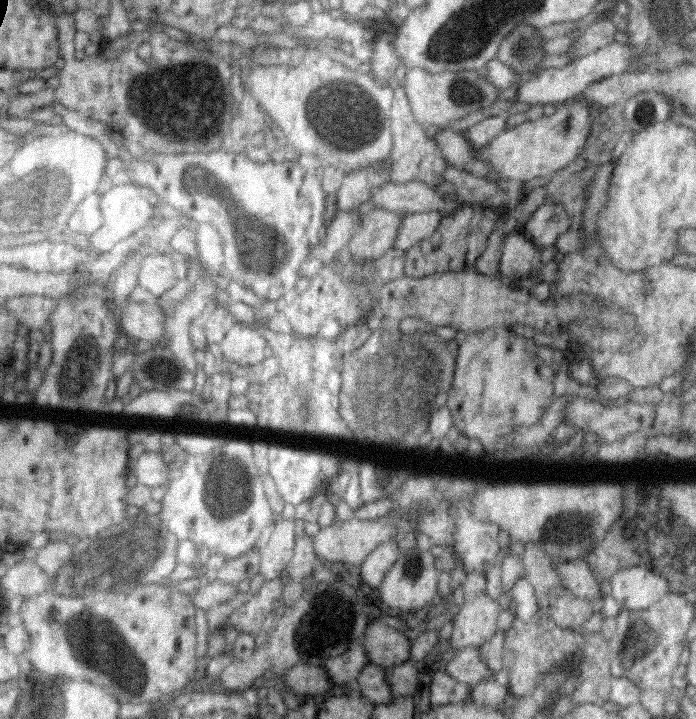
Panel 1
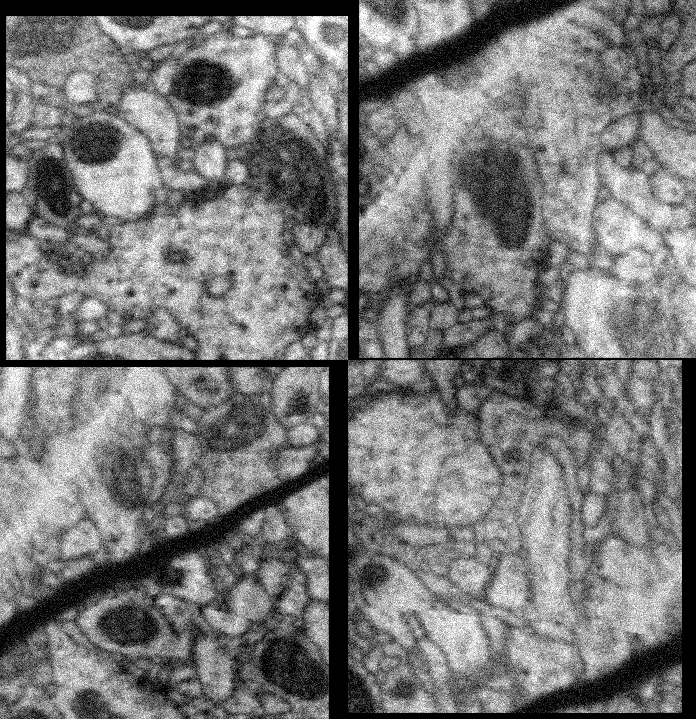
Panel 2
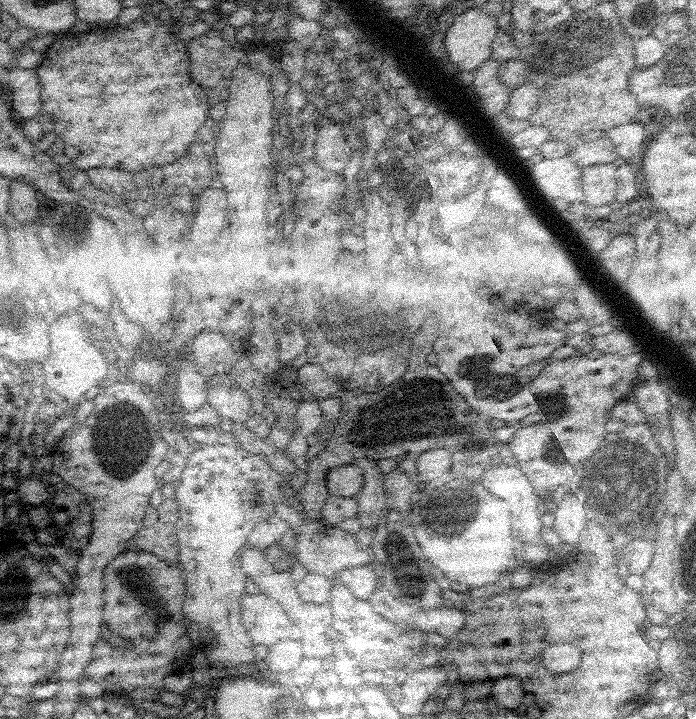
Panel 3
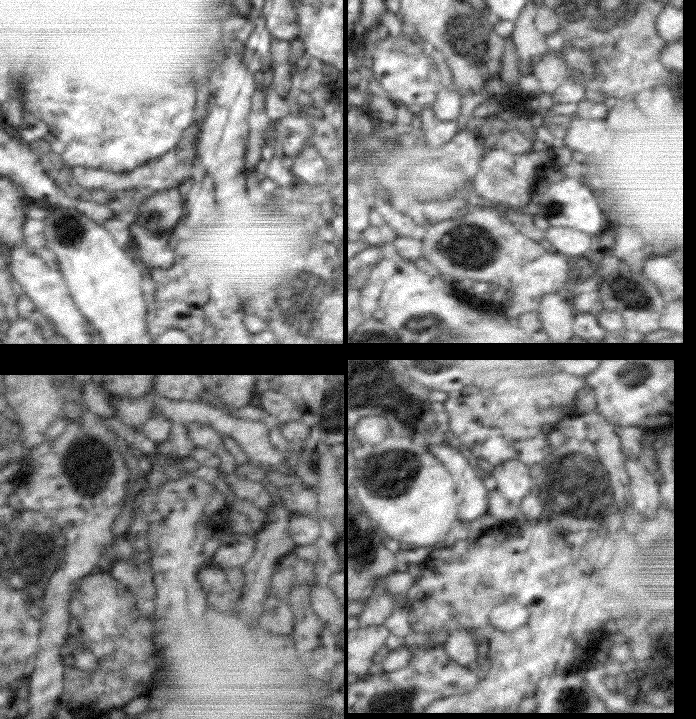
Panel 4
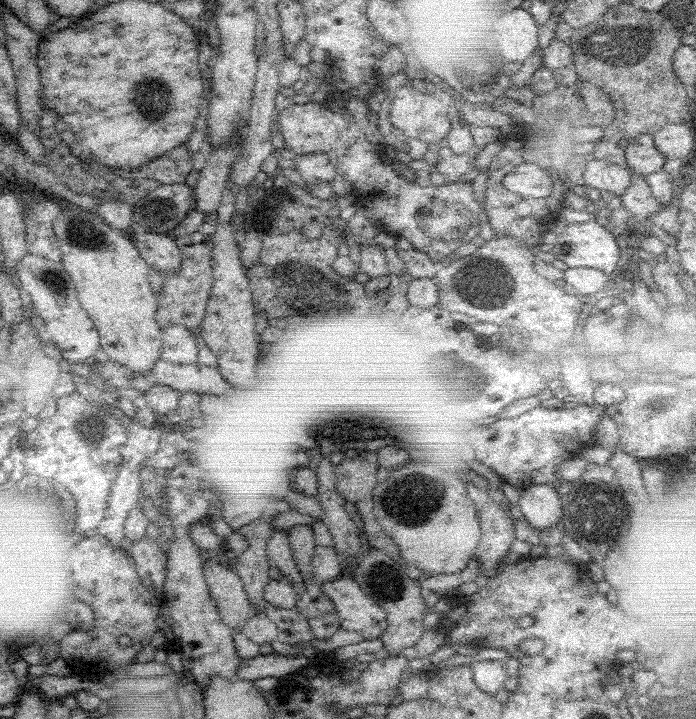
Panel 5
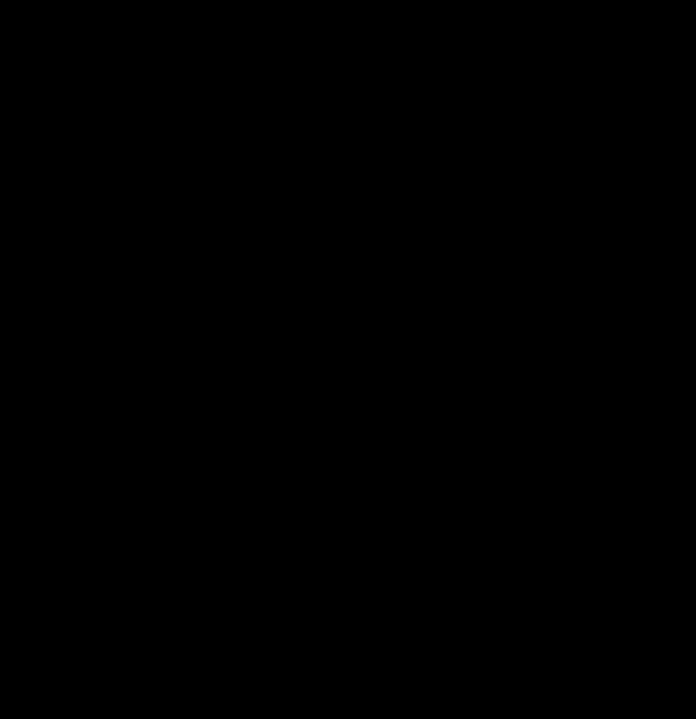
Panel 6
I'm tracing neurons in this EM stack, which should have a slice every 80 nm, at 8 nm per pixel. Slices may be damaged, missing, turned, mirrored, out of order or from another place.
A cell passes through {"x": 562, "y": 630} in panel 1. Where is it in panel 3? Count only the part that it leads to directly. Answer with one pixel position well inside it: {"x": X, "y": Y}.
{"x": 587, "y": 65}

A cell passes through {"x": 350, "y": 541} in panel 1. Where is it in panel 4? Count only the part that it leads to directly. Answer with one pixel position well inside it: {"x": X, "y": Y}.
{"x": 557, "y": 318}

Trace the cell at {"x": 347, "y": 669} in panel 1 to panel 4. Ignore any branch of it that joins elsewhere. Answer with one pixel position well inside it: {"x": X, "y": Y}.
{"x": 670, "y": 281}

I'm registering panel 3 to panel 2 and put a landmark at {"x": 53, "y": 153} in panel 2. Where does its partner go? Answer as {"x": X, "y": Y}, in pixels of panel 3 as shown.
{"x": 406, "y": 527}

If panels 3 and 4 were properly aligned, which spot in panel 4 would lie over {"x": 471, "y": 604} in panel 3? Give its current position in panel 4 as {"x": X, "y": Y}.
{"x": 417, "y": 563}

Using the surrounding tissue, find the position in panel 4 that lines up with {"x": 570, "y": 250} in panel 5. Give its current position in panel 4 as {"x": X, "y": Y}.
{"x": 556, "y": 210}

